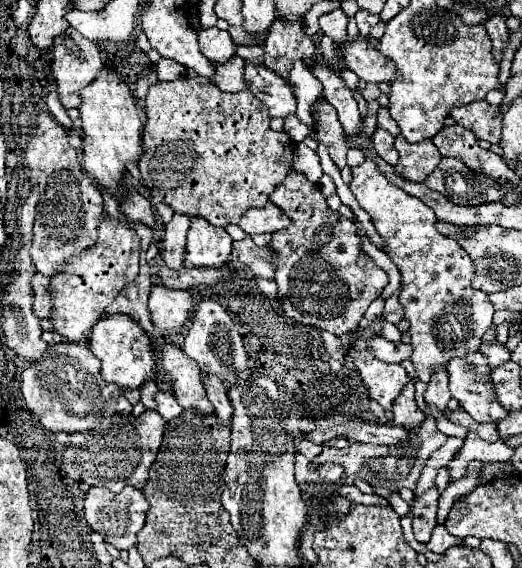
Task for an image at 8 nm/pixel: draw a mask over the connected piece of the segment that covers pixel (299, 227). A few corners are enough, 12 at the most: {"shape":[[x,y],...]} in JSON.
{"shape":[[291,171],[269,197],[283,311],[345,335],[389,283]]}

